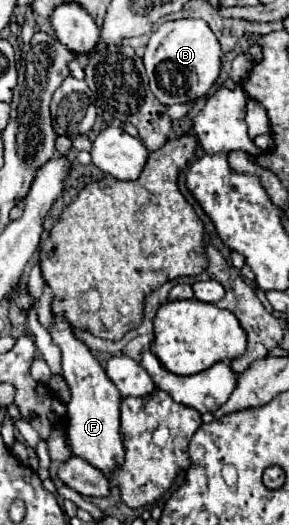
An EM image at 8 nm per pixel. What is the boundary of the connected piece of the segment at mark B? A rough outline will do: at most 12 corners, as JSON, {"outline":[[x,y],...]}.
{"outline":[[204,20],[164,22],[144,52],[164,104],[208,94],[222,48]]}

